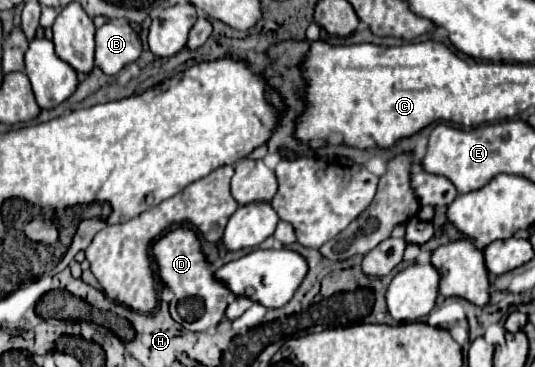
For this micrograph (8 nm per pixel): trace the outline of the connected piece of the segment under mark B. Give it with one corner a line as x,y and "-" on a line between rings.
109,21
95,33
95,65
105,75
119,73
125,65
137,61
141,55
141,39
127,25

